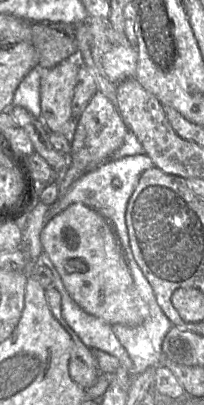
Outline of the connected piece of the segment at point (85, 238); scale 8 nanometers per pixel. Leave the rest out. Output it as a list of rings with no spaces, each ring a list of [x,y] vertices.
[[[74,203],[54,216],[40,234],[46,252],[72,299],[87,313],[110,325],[138,326],[149,315],[140,297],[122,247],[109,222],[94,209]]]

